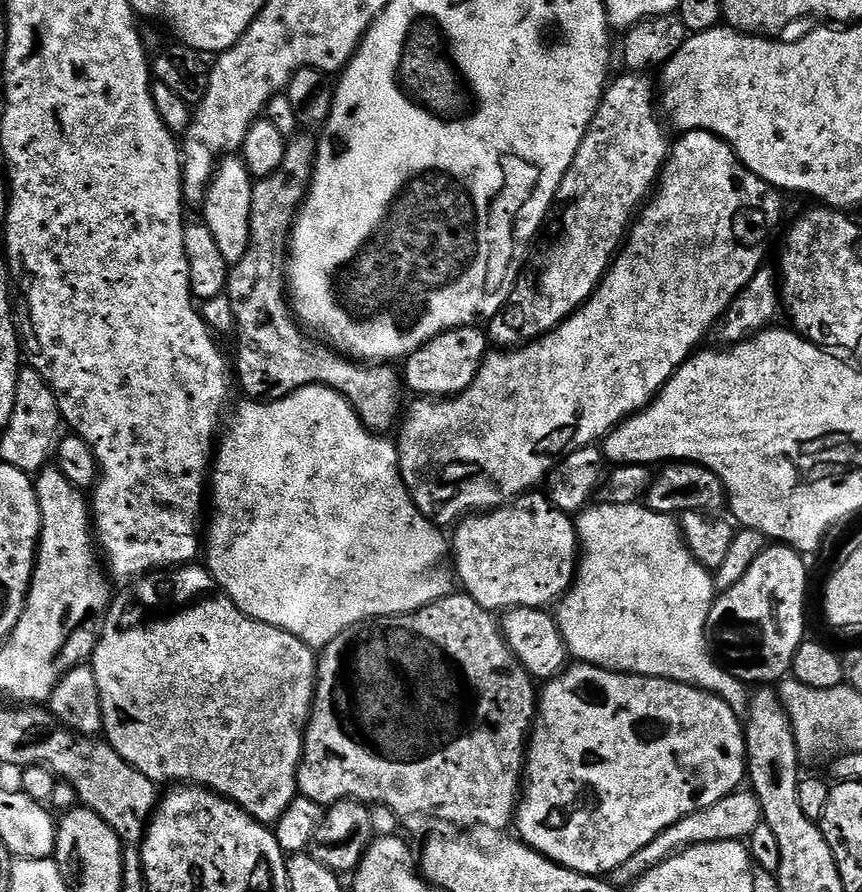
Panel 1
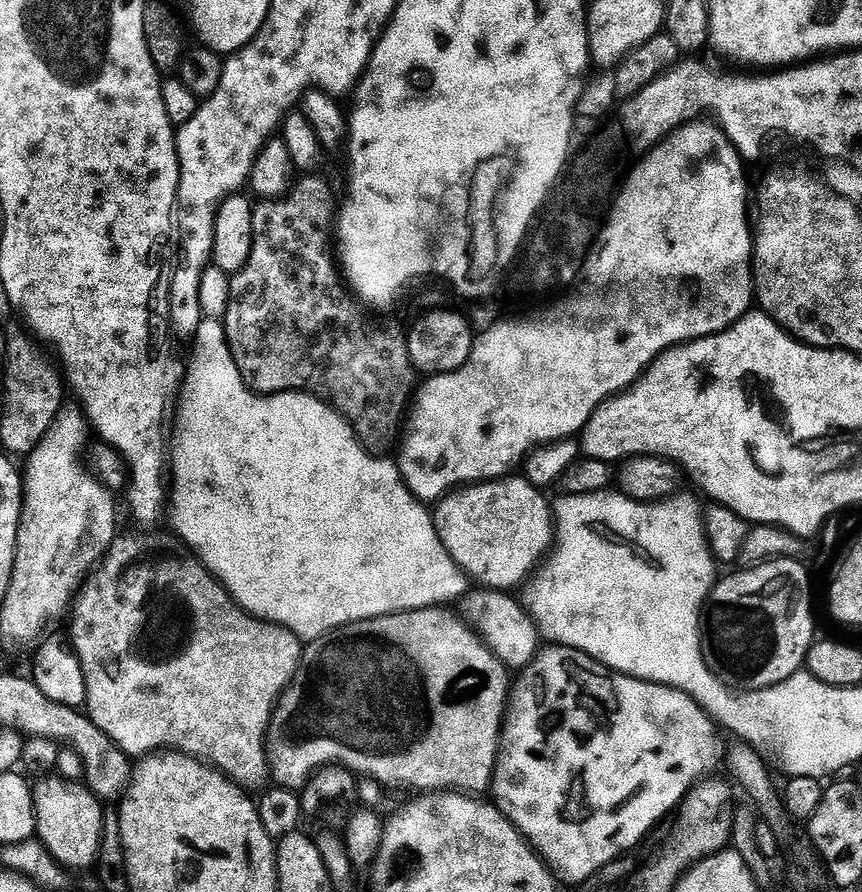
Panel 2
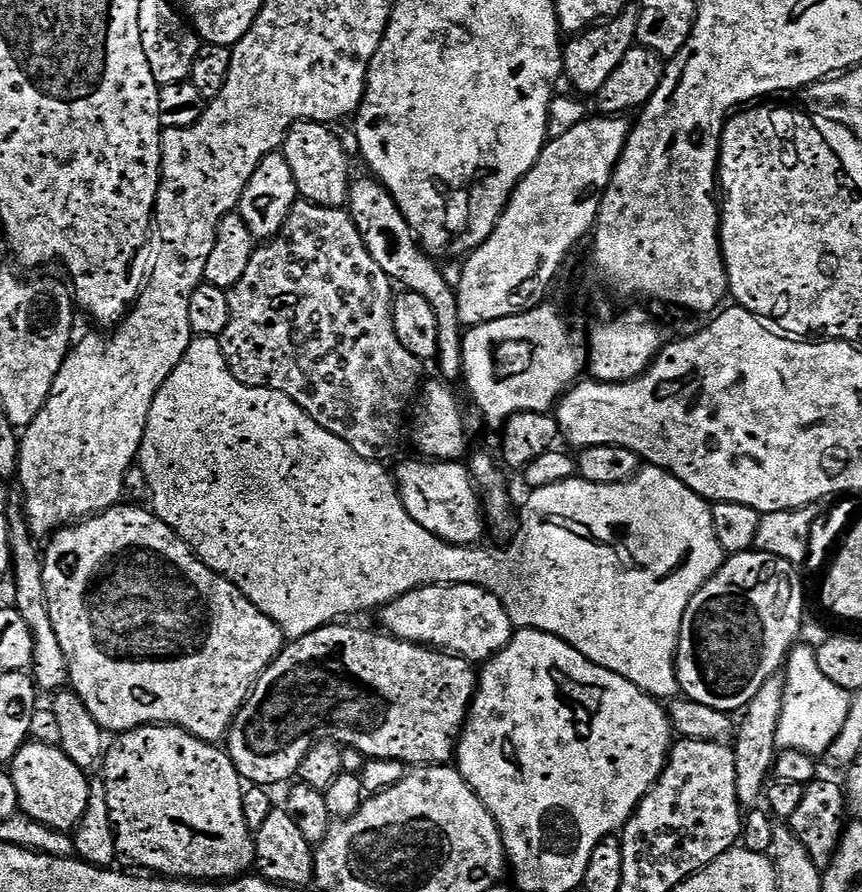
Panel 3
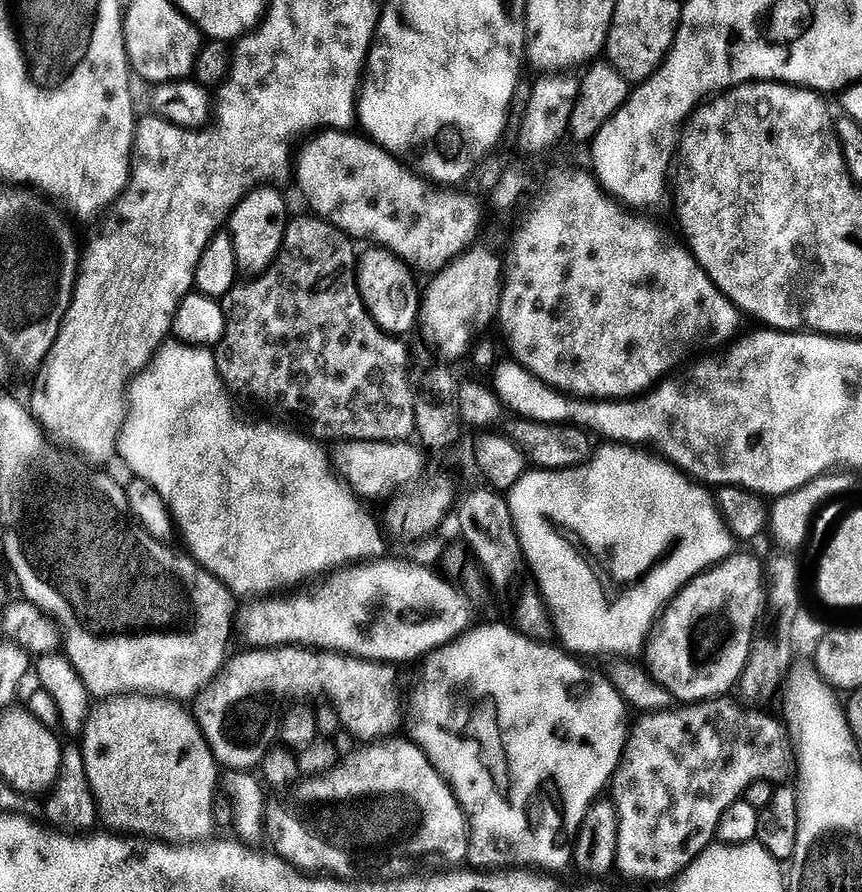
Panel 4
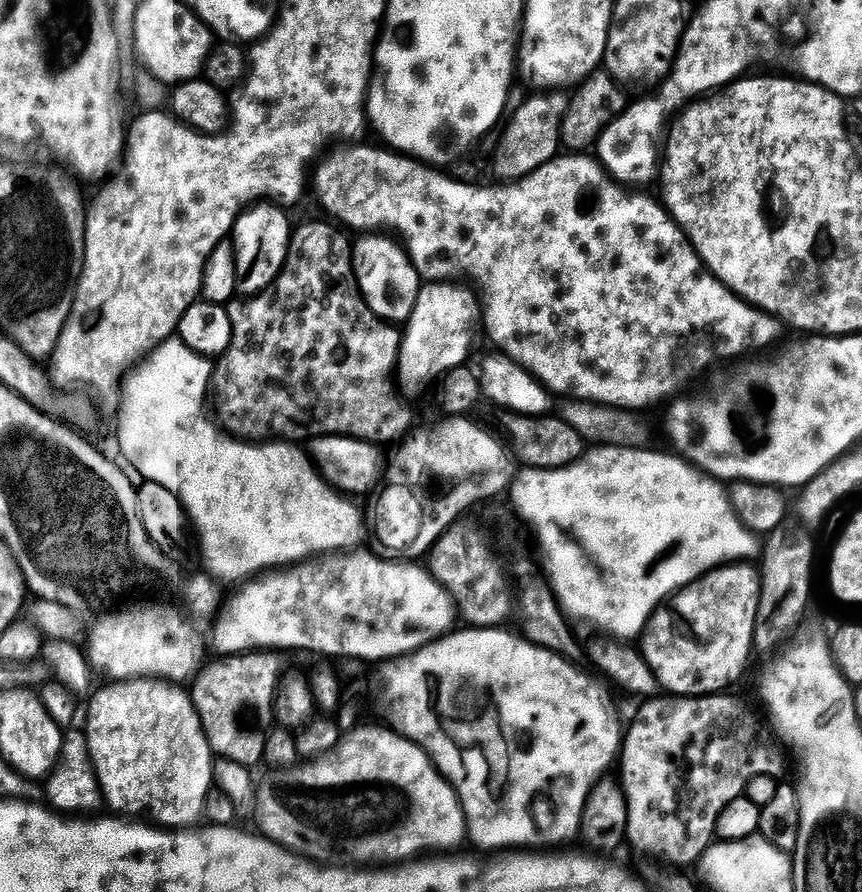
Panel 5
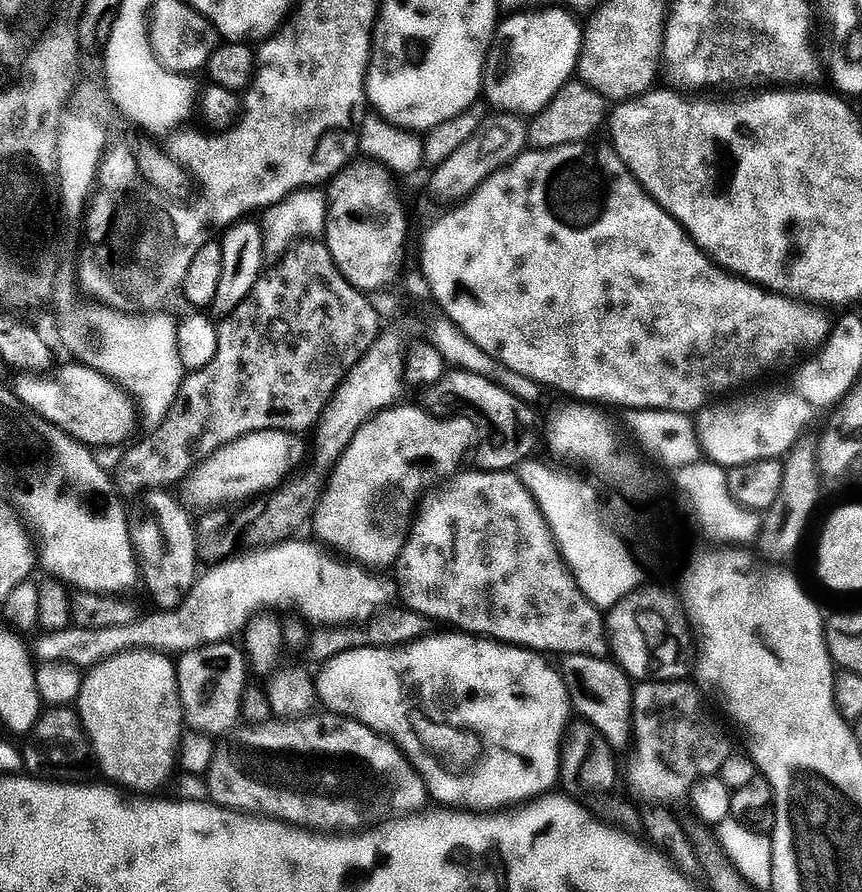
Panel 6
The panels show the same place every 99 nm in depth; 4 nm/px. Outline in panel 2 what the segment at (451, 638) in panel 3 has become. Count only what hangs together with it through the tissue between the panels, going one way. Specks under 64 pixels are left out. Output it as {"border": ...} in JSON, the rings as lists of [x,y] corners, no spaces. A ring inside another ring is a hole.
{"border":[[[484,588],[471,591],[462,602],[464,604],[463,615],[472,624],[480,621],[478,635],[488,649],[505,667],[511,671],[518,672],[528,667],[535,659],[540,643],[539,629],[535,621],[527,613],[527,609],[518,601],[510,597],[509,593],[499,589]]]}

